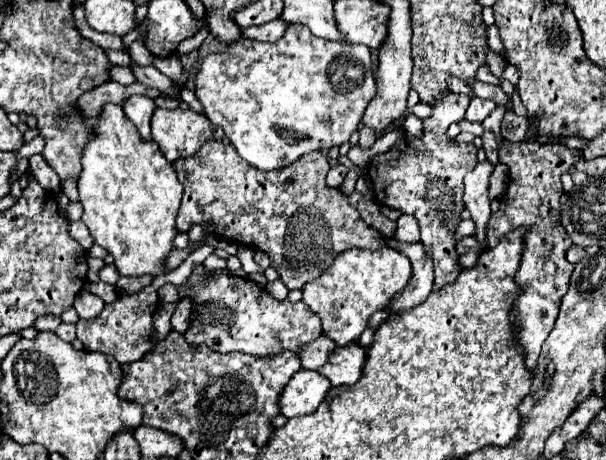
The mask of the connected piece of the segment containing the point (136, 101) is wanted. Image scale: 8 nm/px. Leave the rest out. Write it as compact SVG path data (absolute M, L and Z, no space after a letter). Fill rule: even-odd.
M130 96L130 100L126 100L122 108L124 108L124 114L134 122L142 140L152 140L150 118L152 118L154 108L156 108L154 100L148 96Z

